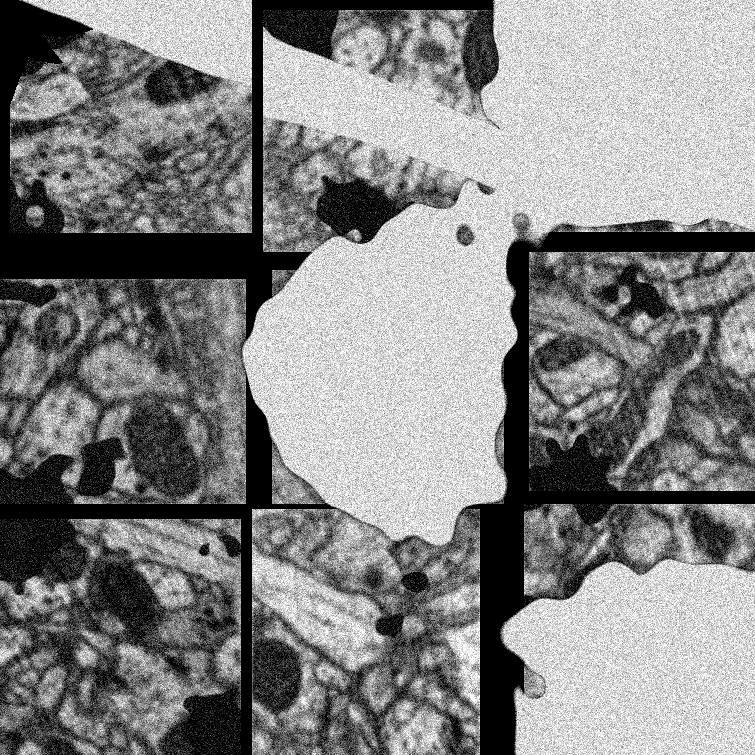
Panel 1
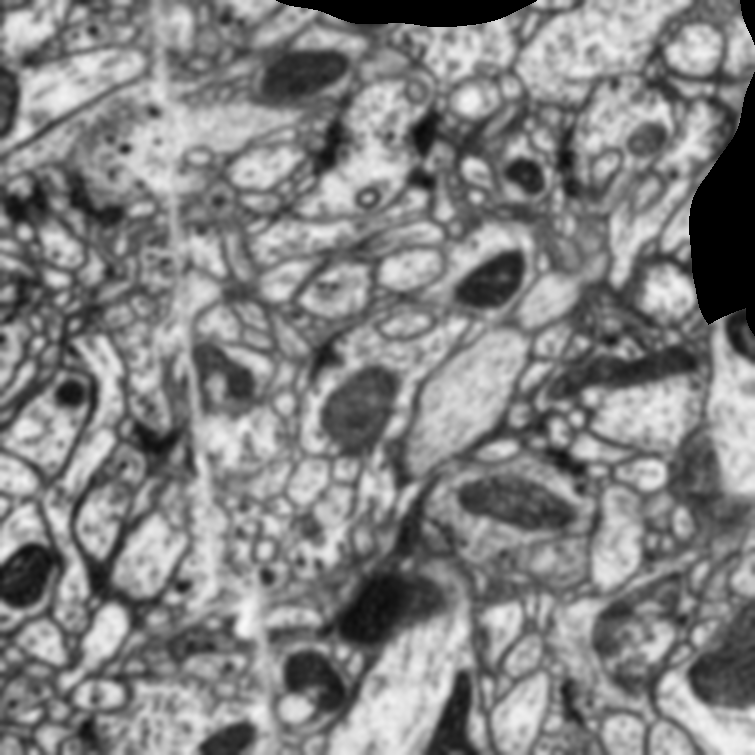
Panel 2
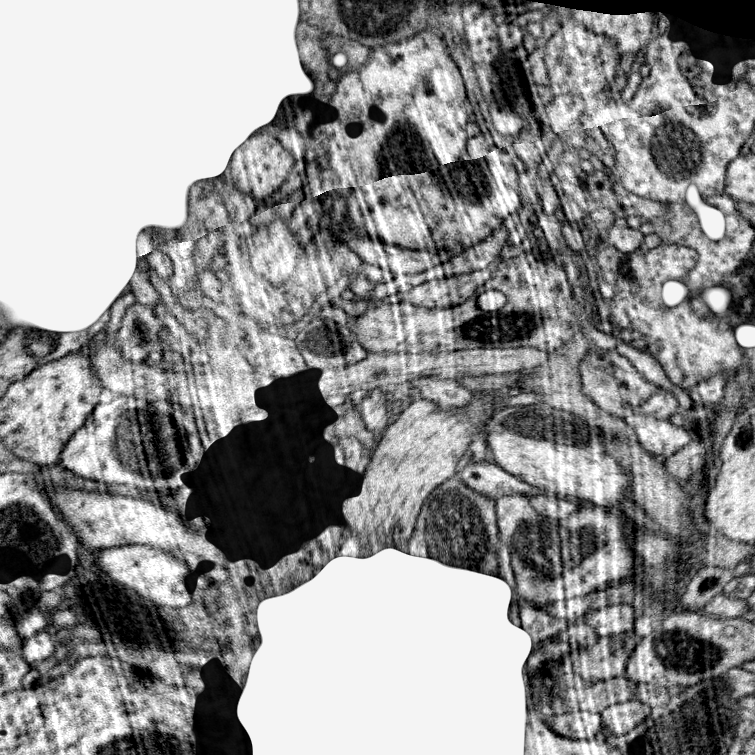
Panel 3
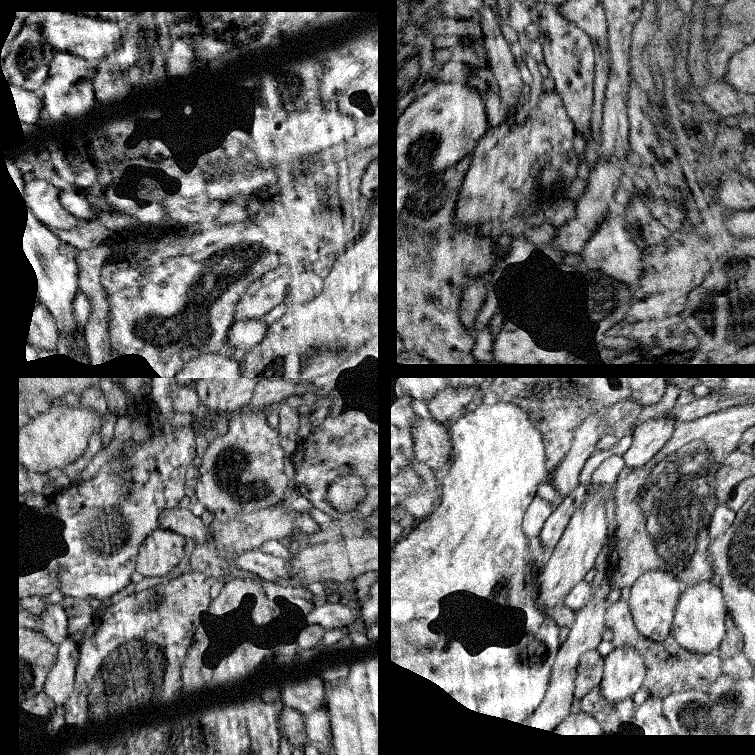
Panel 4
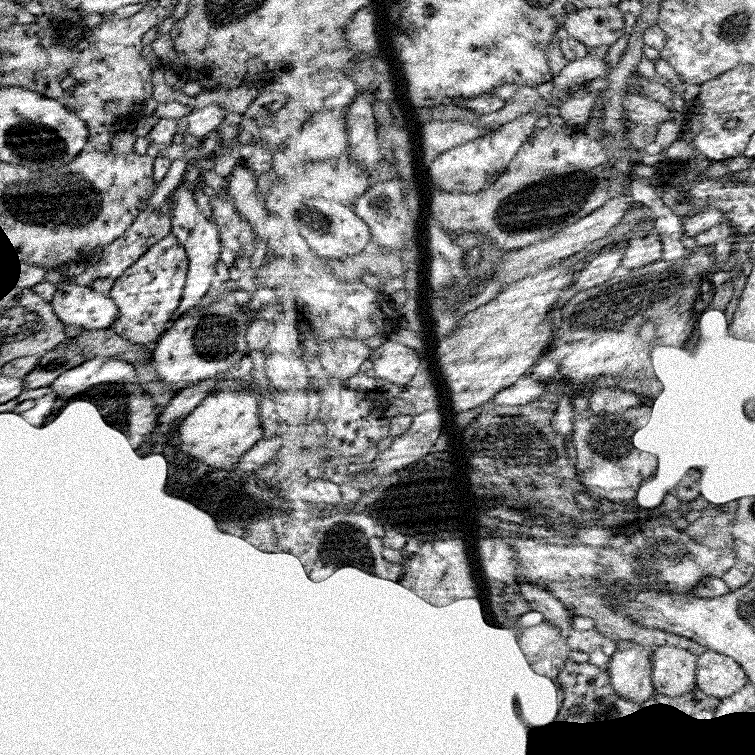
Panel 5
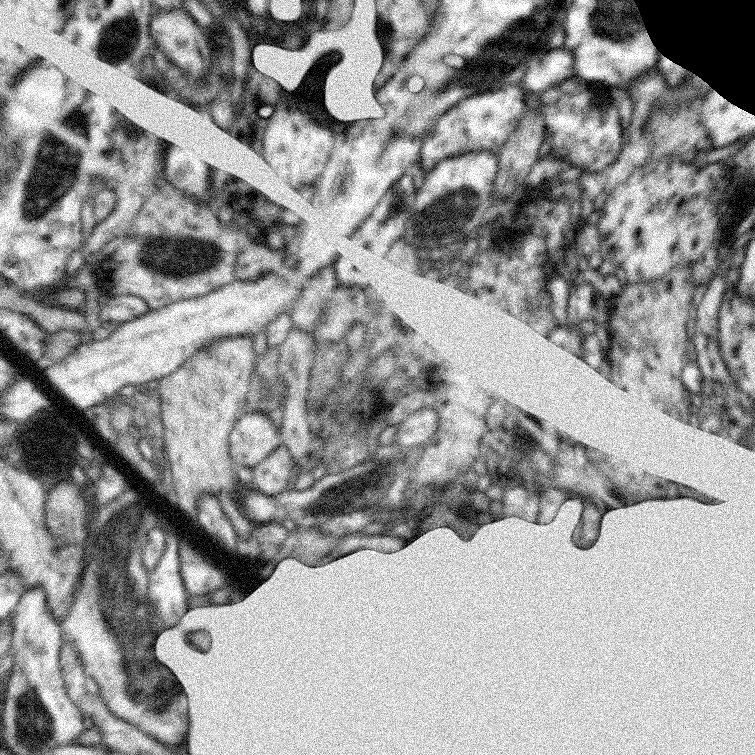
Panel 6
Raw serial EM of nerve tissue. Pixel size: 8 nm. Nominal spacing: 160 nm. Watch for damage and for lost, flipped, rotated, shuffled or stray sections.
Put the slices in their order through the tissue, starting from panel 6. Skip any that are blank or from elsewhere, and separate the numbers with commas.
6, 1, 3, 5, 2, 4

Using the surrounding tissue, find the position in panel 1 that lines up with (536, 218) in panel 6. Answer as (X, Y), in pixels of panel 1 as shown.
(127, 309)

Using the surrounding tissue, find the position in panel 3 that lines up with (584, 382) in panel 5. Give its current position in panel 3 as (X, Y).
(523, 480)

